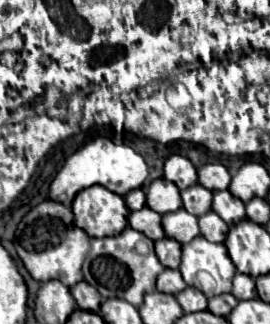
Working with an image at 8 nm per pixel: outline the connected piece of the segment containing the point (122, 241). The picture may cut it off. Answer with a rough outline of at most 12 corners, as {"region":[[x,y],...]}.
{"region":[[126,227],[92,239],[84,279],[140,307],[164,265]]}

